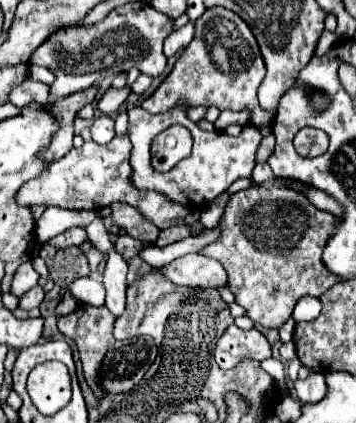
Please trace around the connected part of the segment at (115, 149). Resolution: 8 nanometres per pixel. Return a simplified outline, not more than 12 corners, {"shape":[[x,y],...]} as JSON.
{"shape":[[131,141],[71,149],[19,189],[23,205],[123,201],[157,227],[201,209],[131,185]]}

